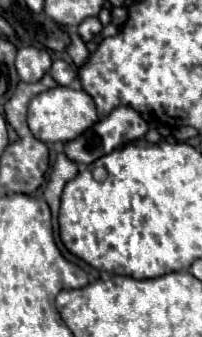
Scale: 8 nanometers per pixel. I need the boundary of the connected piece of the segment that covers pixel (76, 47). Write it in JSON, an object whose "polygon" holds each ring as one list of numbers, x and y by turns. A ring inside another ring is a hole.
{"polygon":[[72,34,72,44,68,48,68,54,72,56,74,64,80,68,82,64,86,64,86,60,90,58,90,50,86,48,86,44,78,38,78,34]]}

